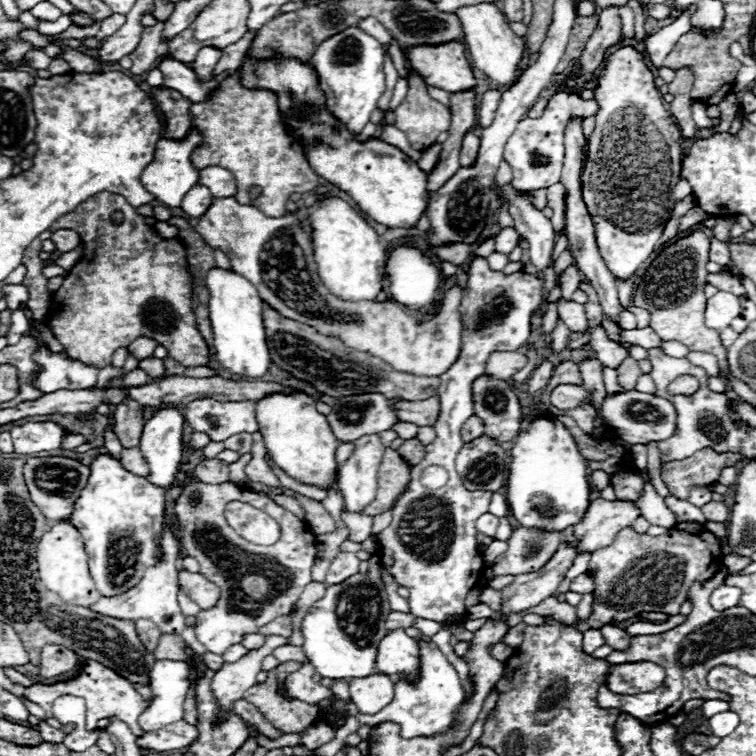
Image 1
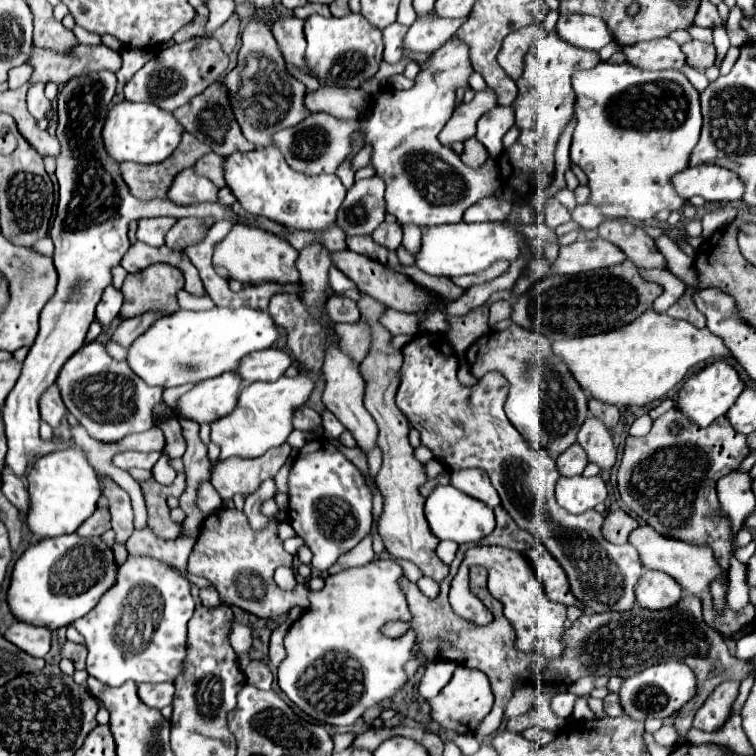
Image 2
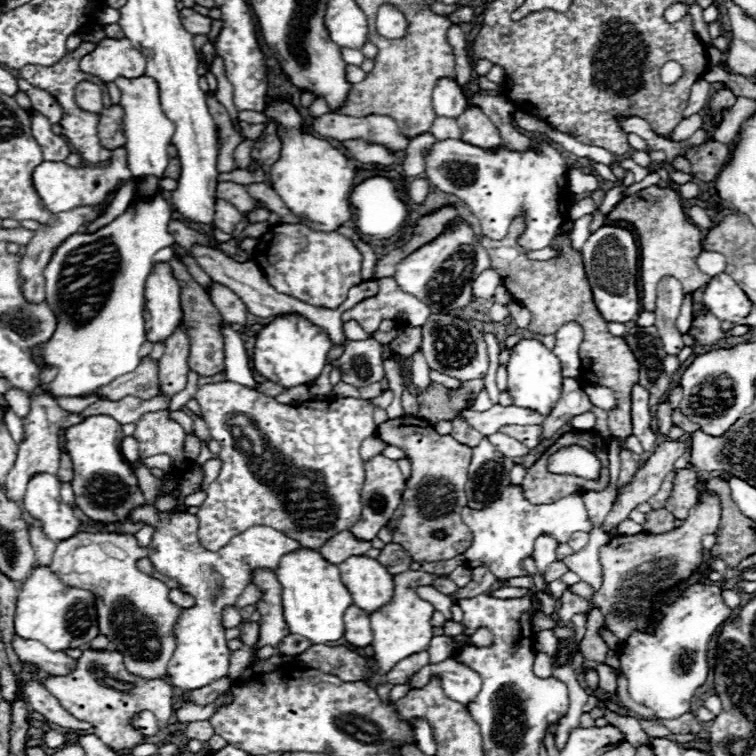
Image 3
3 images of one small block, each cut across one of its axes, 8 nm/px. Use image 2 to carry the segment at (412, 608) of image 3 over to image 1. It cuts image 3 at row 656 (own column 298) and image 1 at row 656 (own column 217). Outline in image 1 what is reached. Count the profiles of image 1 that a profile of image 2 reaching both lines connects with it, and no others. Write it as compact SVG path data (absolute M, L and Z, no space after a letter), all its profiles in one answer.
M430 642L420 644L420 682L416 686L408 684L404 678L400 678L394 686L394 700L386 708L382 708L374 716L366 716L368 726L376 726L382 722L394 722L400 724L400 734L404 738L416 738L416 736L436 736L440 732L446 732L446 728L454 722L454 712L464 700L464 692L460 686L460 678L452 664L444 658L444 654Z

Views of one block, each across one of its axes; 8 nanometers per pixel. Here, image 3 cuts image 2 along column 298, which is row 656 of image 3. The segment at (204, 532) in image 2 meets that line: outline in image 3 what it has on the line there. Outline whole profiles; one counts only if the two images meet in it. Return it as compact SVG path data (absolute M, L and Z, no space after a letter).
M592 610L588 616L588 624L586 624L586 636L580 644L580 652L582 656L594 660L594 662L604 662L606 654L608 654L608 644L604 642L604 638L600 636L600 628L606 628L604 624L604 616L600 610Z

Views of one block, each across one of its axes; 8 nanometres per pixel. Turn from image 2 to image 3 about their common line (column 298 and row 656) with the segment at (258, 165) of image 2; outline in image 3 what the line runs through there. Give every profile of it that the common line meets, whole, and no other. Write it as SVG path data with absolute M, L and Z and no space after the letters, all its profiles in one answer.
M150 502L142 504L128 518L130 522L142 522L154 528L154 536L148 546L148 558L160 574L178 580L180 590L188 592L194 600L194 608L184 608L176 622L176 650L168 662L168 682L182 690L196 690L226 676L230 648L222 626L222 608L234 606L236 598L250 584L250 572L256 568L276 570L280 558L286 552L300 548L296 540L276 532L274 528L248 528L240 536L234 536L224 548L212 552L198 540L198 518L188 512L158 512Z

